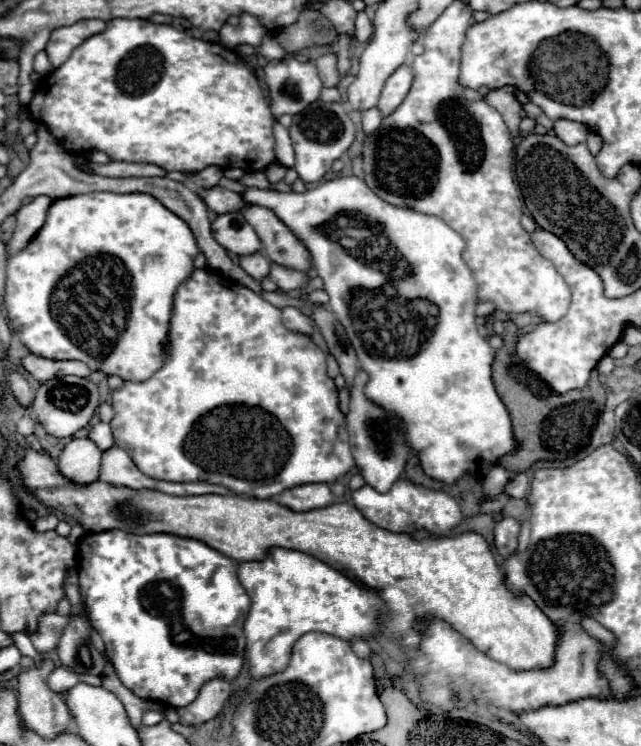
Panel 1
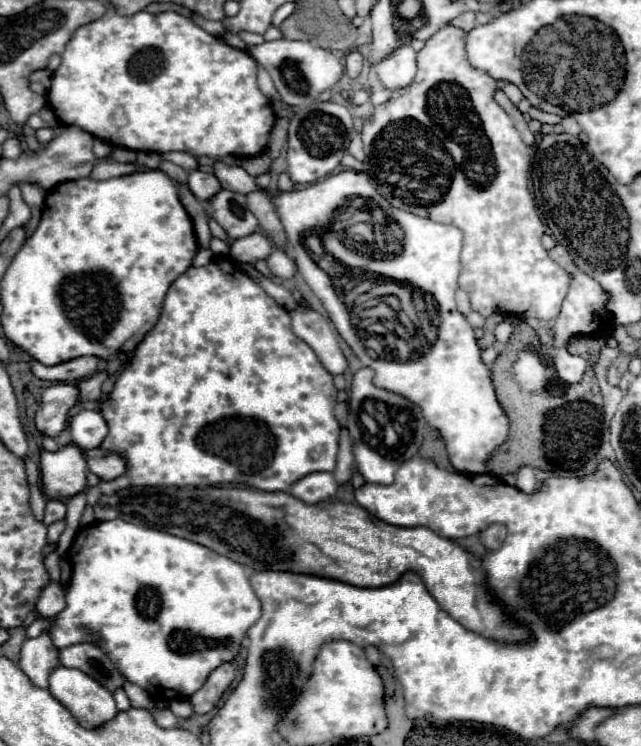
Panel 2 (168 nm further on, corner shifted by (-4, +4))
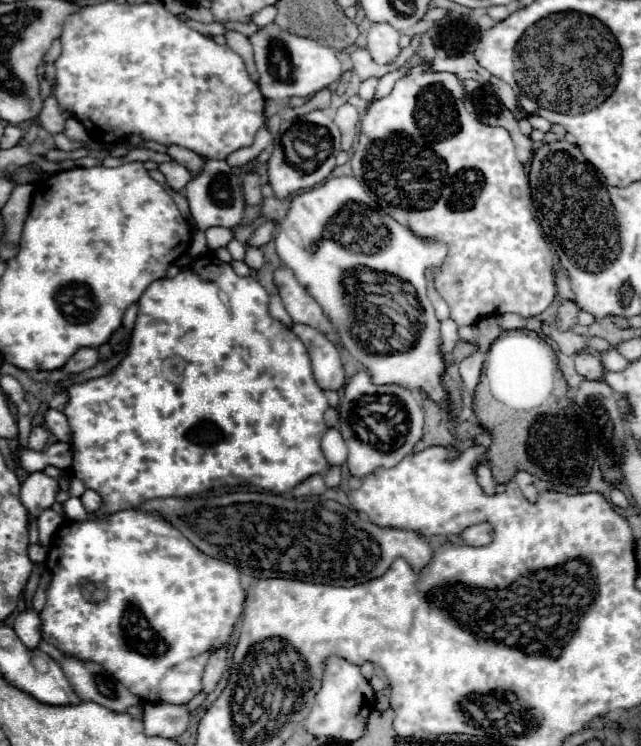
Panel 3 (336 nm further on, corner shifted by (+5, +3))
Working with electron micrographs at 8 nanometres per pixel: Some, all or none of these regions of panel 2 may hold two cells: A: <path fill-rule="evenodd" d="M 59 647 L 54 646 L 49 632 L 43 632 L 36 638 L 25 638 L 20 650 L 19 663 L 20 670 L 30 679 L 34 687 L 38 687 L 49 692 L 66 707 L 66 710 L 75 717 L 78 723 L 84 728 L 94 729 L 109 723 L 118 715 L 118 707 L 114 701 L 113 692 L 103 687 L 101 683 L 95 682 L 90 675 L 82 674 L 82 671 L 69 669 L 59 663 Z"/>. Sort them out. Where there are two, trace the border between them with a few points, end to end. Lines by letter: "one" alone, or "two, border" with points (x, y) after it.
A: two, border (60, 666), (49, 675), (49, 689)

